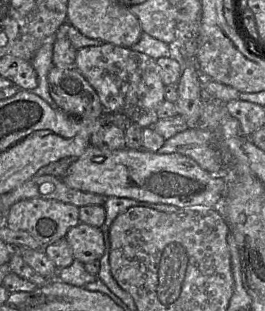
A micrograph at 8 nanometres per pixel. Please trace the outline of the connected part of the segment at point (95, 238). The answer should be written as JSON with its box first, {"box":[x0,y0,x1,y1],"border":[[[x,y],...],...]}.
{"box":[65,223,104,263],"border":[[[79,223],[68,230],[65,239],[73,257],[82,263],[98,261],[104,254],[104,237],[99,227]]]}

